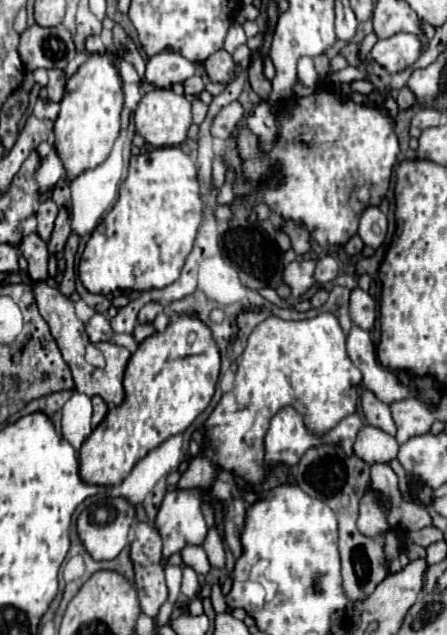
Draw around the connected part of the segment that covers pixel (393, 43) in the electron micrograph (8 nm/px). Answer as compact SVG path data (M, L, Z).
M394 34L392 38L378 40L370 50L374 62L390 74L402 72L420 58L420 40L412 34Z

